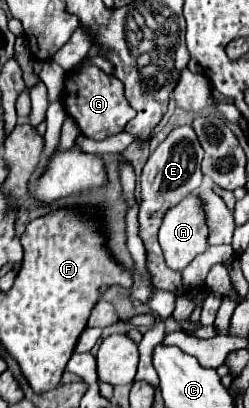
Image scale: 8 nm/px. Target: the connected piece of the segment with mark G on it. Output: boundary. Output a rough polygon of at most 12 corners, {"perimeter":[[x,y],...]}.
{"perimeter":[[95,65],[67,75],[63,107],[85,137],[135,117],[123,83]]}

